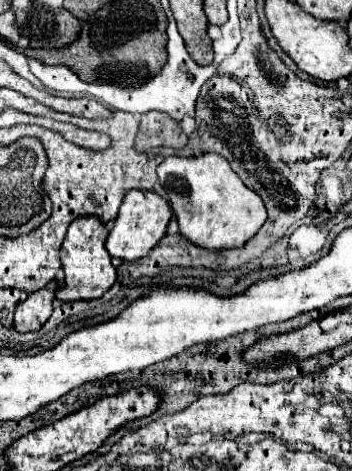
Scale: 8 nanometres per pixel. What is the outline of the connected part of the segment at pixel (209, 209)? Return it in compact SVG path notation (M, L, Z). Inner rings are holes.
M215 153L199 157L165 157L157 167L159 183L179 221L179 231L195 245L207 249L241 247L265 223L267 211L259 195L243 185L229 163Z

